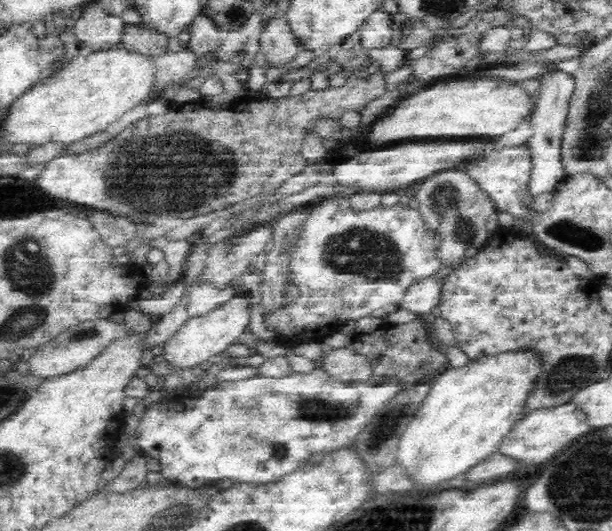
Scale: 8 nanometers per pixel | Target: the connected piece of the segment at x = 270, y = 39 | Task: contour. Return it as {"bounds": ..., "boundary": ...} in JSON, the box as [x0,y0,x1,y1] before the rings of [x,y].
{"bounds":[259,16,301,65],"boundary":[[[274,16],[267,20],[260,36],[259,47],[266,55],[267,63],[274,65],[293,61],[301,49],[300,36],[291,28],[286,16]]]}

